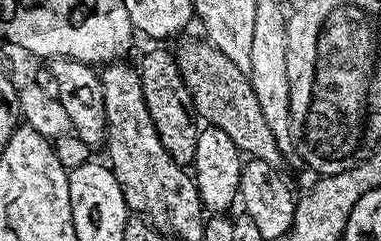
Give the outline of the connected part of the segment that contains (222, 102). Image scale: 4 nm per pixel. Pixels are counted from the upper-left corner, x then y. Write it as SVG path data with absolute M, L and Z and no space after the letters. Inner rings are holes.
M201 42L186 43L176 51L178 69L197 118L203 124L224 129L224 133L236 141L239 151L249 158L268 161L268 165L281 168L282 150L276 145L276 137L272 137L272 129L268 129L268 121L264 121L264 113L260 113L260 105L256 105L256 93L252 93L247 72L236 69L236 65L210 42Z

